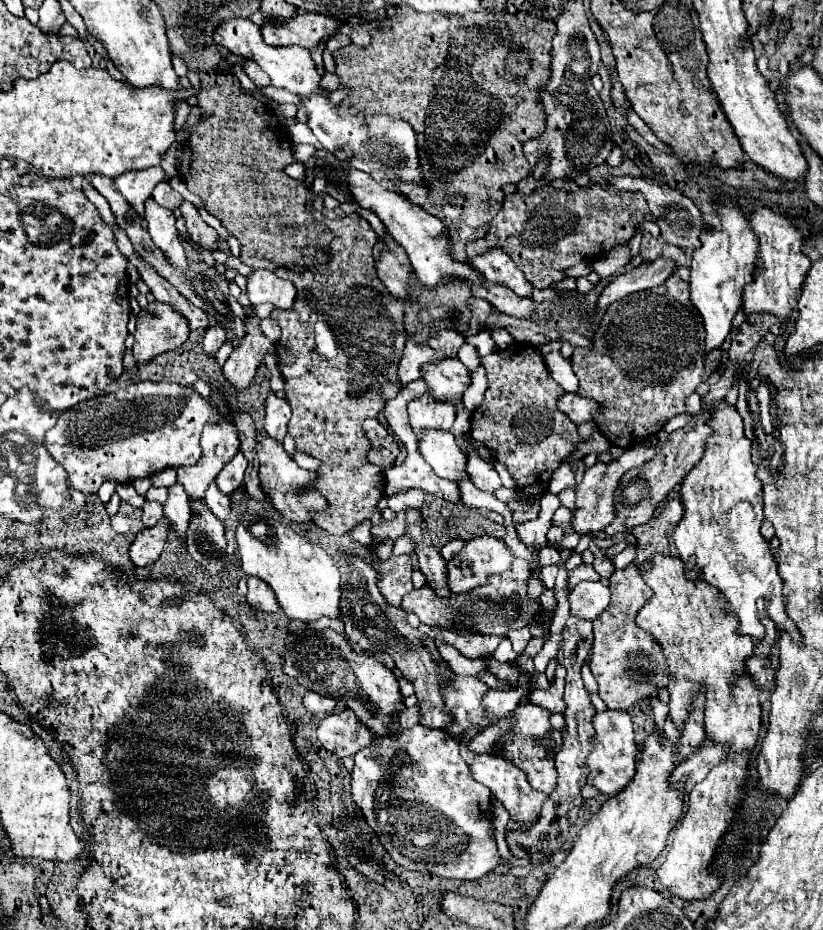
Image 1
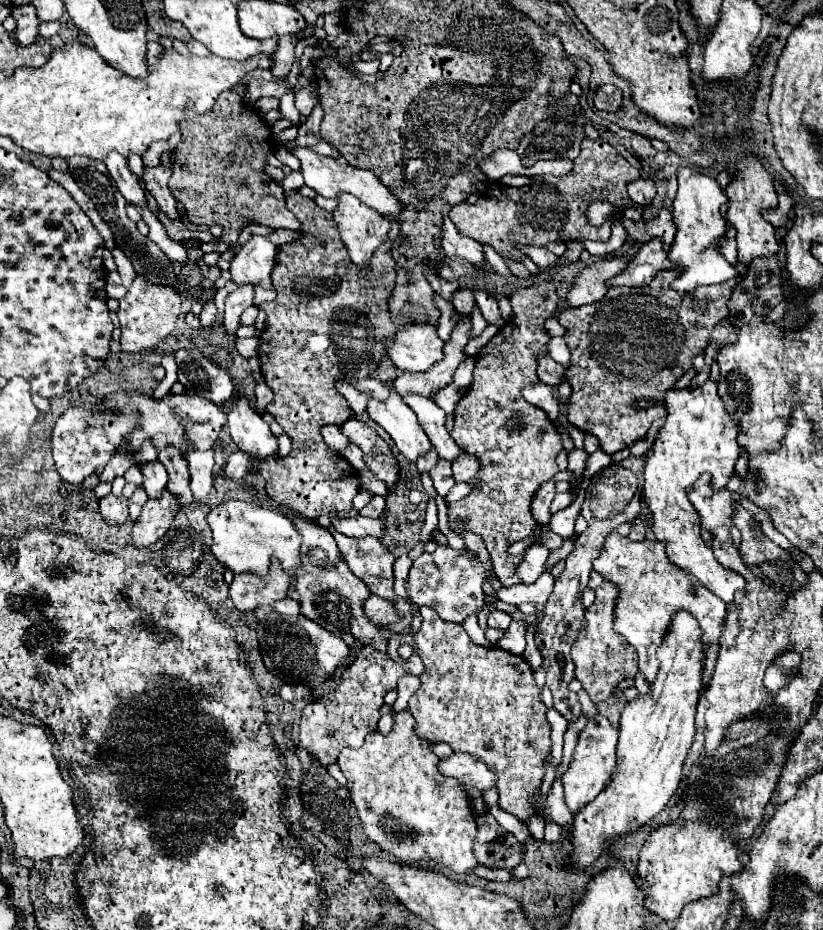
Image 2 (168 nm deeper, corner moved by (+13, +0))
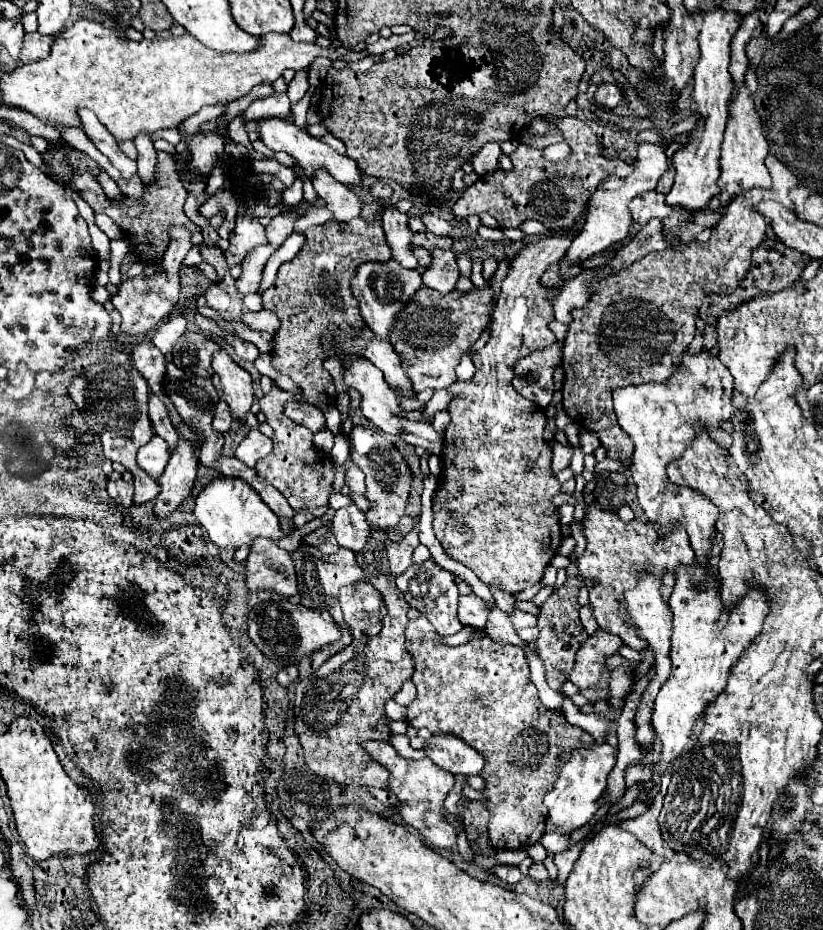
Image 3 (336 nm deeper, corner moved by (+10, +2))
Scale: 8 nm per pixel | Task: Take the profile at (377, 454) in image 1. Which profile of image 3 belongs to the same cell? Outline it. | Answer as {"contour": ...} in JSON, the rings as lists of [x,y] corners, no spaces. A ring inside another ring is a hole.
{"contour":[[[287,402],[285,406],[285,416],[291,418],[293,422],[307,426],[311,432],[319,432],[325,430],[325,416],[321,414],[321,410],[317,410],[311,404],[303,404],[303,402]]]}

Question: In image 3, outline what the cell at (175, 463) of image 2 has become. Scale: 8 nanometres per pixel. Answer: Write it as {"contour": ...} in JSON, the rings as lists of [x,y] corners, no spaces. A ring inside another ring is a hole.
{"contour":[[[151,394],[151,398],[149,398],[149,418],[151,418],[151,426],[153,426],[155,434],[159,434],[161,438],[165,438],[167,444],[169,444],[169,448],[175,450],[177,430],[175,430],[175,426],[169,420],[169,414],[167,414],[165,404],[155,394]]]}

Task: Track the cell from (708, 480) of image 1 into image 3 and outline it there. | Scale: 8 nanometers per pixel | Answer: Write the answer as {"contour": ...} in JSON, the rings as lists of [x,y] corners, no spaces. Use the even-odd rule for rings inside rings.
{"contour":[[[707,350],[699,354],[683,352],[679,368],[667,382],[645,382],[613,390],[617,424],[635,444],[629,470],[637,484],[637,500],[645,510],[645,516],[657,528],[665,530],[671,522],[677,522],[687,530],[699,564],[707,564],[707,552],[711,548],[711,538],[715,536],[714,524],[719,511],[707,496],[697,490],[671,484],[665,468],[669,462],[679,458],[695,438],[695,424],[703,428],[707,424],[719,426],[721,420],[729,420],[733,416],[735,408],[731,404],[731,390],[731,372]]]}

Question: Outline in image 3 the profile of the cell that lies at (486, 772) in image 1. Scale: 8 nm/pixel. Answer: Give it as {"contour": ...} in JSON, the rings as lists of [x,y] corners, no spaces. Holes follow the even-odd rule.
{"contour":[[[433,734],[425,742],[425,752],[437,766],[451,774],[479,774],[485,764],[479,752],[475,752],[453,734]]]}

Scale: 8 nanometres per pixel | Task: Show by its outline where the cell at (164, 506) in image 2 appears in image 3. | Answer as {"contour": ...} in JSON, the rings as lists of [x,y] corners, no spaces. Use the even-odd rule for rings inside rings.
{"contour":[[[187,422],[189,430],[195,434],[195,440],[187,440],[179,436],[177,448],[171,452],[171,458],[165,466],[165,472],[159,478],[161,492],[155,500],[155,514],[157,516],[167,516],[173,510],[179,508],[179,504],[191,494],[195,476],[197,476],[197,456],[195,450],[203,444],[203,438],[199,436],[197,428],[193,422]]]}

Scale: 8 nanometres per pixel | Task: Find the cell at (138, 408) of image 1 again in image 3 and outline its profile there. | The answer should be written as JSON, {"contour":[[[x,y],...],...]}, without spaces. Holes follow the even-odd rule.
{"contour":[[[219,402],[217,410],[215,410],[215,418],[213,418],[213,428],[221,434],[229,432],[231,430],[231,424],[233,424],[233,416],[231,416],[231,408],[227,406],[227,402]]]}

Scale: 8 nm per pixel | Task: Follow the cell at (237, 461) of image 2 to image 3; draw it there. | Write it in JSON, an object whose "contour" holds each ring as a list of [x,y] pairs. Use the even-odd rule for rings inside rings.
{"contour":[[[257,428],[249,430],[249,434],[243,438],[243,442],[235,450],[235,458],[239,458],[243,464],[257,462],[259,458],[267,456],[271,452],[271,440],[263,436]]]}

